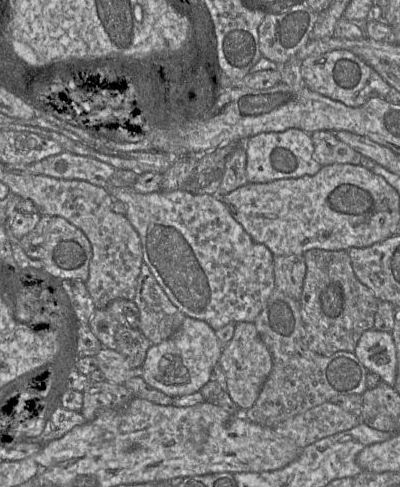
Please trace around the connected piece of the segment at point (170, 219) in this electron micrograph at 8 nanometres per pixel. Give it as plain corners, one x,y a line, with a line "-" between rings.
68,151
29,164
24,171
57,179
87,181
105,189
113,199
123,202
127,209
125,216
139,234
143,262
159,286
186,317
204,321
214,331
229,323
254,323
275,289
273,254
263,244
255,243
232,217
227,206
213,195
191,194
184,190
142,194
135,191
133,186
116,187
111,183
116,171
112,165

